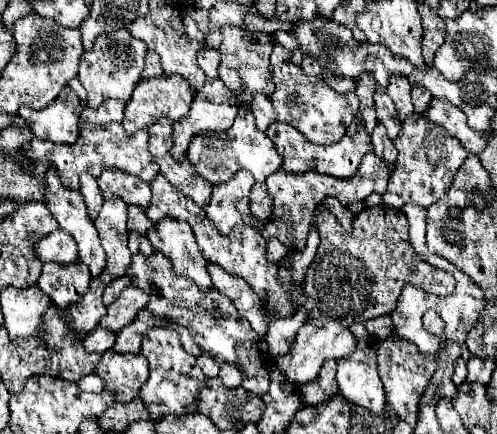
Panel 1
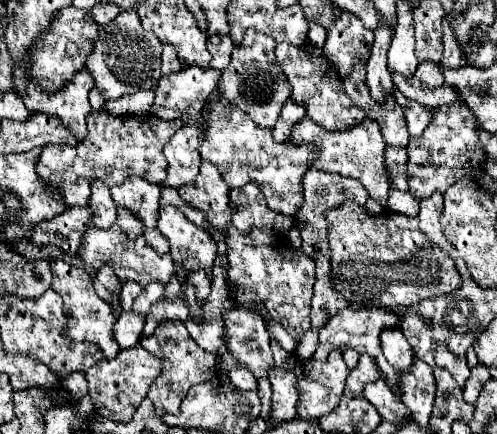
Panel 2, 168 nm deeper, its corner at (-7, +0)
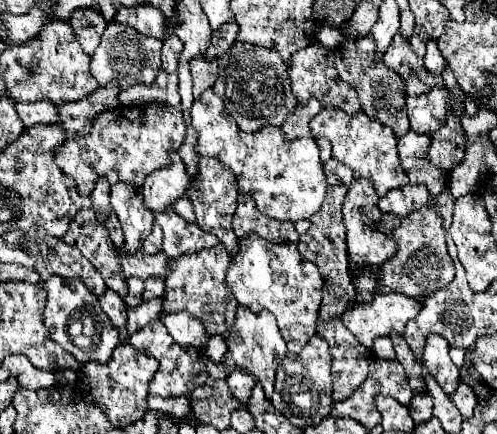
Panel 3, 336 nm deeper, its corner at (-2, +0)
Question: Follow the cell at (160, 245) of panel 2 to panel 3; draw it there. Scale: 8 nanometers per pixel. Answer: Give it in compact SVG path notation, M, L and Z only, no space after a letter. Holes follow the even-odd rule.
M155 223L153 229L151 229L151 235L143 243L143 251L147 251L147 253L159 253L161 251L161 243L163 243L163 231Z

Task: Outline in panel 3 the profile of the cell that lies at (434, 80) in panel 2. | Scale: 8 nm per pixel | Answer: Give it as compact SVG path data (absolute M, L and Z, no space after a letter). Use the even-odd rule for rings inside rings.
M431 39L431 41L427 43L425 67L427 67L427 71L431 71L433 75L441 75L441 73L443 73L443 69L445 69L443 55L441 55L441 51L439 51L439 47L437 47L437 41L435 41L435 39Z

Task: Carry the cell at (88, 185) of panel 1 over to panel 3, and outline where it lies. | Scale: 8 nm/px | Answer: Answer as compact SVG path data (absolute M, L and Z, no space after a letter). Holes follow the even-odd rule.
M99 177L97 179L97 185L95 185L95 191L91 193L91 199L93 199L93 209L97 213L97 219L99 223L105 223L105 219L111 215L111 201L109 201L109 183L107 179Z

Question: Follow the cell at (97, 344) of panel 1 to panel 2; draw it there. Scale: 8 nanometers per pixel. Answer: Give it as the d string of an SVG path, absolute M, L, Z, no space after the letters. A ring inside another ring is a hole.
M120 313L114 325L114 341L120 349L128 349L132 345L138 345L140 331L144 327L144 317L136 313Z

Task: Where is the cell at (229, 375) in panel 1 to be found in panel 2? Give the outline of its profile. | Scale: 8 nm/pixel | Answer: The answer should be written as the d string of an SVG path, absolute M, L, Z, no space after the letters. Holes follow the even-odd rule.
M246 367L232 369L228 373L228 377L230 377L232 385L238 387L238 389L256 389L256 379L254 379L254 375Z

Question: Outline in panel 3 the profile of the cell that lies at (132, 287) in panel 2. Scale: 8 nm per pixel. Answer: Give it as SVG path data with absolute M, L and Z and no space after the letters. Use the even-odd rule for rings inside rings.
M135 277L135 279L127 279L129 281L129 295L127 295L127 305L129 307L135 307L135 305L139 305L143 299L143 281L139 279L139 277Z

